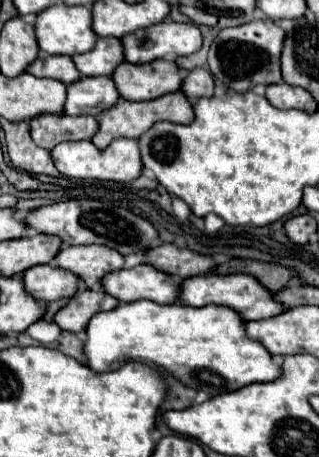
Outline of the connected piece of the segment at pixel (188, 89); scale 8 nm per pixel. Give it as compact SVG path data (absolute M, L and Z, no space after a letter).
M195 67L193 71L189 71L189 75L183 79L181 91L185 93L185 97L195 103L201 97L211 97L213 95L213 77L207 69Z

